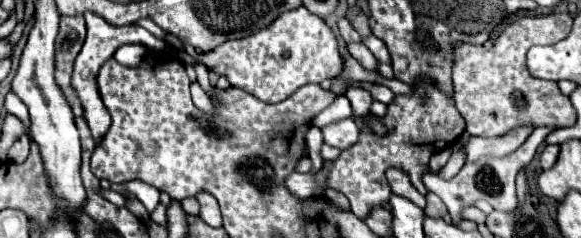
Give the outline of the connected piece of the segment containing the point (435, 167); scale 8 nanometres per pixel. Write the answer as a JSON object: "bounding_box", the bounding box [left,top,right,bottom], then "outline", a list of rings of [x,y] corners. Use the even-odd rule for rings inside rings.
{"bounding_box":[429,149,449,175],"outline":[[[443,149],[441,153],[435,153],[431,159],[429,159],[429,173],[437,175],[441,171],[441,167],[447,163],[449,159],[449,149]]]}

